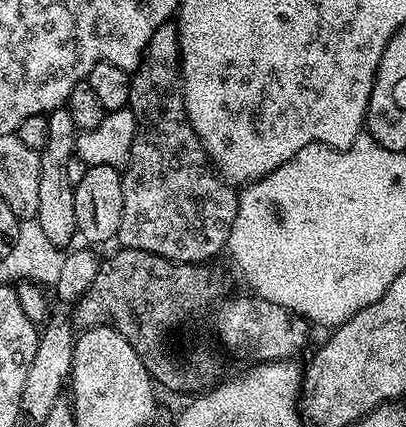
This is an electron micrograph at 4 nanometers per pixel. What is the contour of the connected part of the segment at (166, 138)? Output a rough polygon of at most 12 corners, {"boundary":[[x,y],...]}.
{"boundary":[[178,25],[130,77],[117,243],[223,255],[238,192],[184,110]]}

